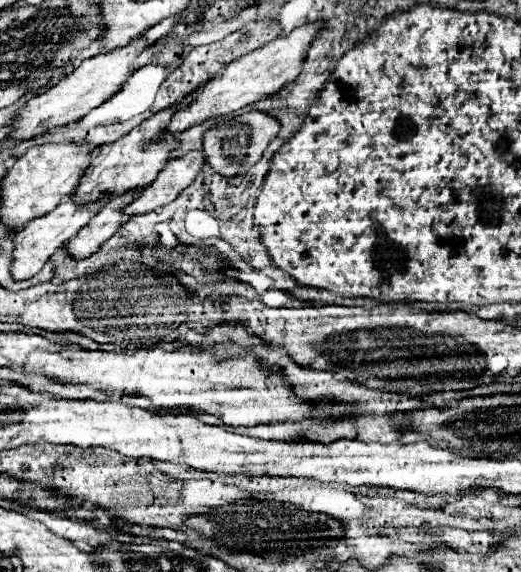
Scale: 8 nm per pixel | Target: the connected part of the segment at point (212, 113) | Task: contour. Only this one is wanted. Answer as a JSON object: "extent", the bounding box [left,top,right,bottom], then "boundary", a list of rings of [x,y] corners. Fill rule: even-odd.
{"extent":[167,23,323,133],"boundary":[[[307,23],[303,27],[293,29],[289,35],[279,35],[277,39],[267,43],[265,47],[255,49],[255,51],[231,61],[225,67],[223,75],[213,77],[203,87],[203,91],[199,91],[185,107],[179,107],[175,111],[171,123],[167,125],[167,131],[181,133],[193,125],[201,125],[203,121],[225,117],[225,115],[235,113],[235,111],[239,111],[239,109],[243,109],[255,101],[261,101],[265,97],[275,95],[283,85],[297,79],[297,75],[301,71],[303,55],[307,53],[311,41],[315,39],[315,35],[319,33],[321,27],[323,27],[323,23]]]}

